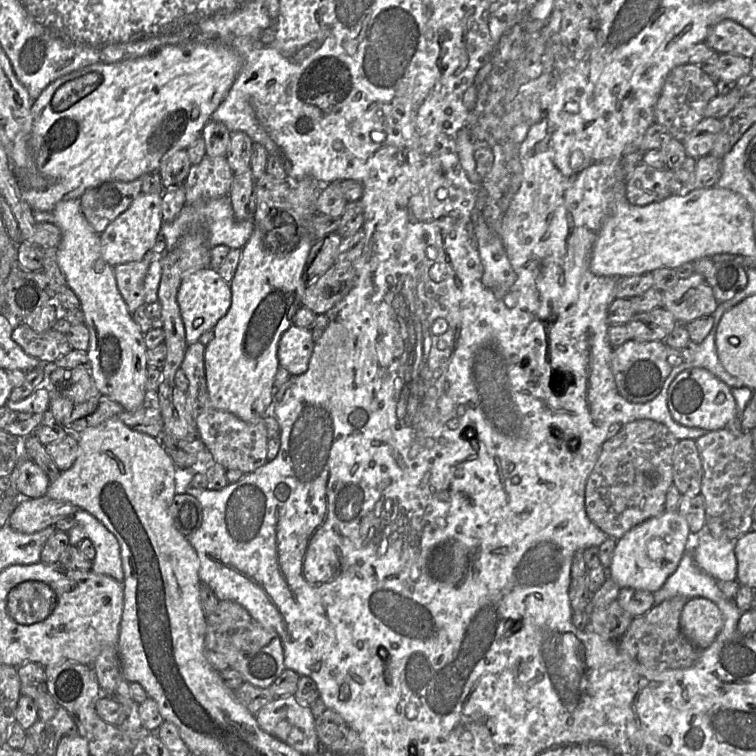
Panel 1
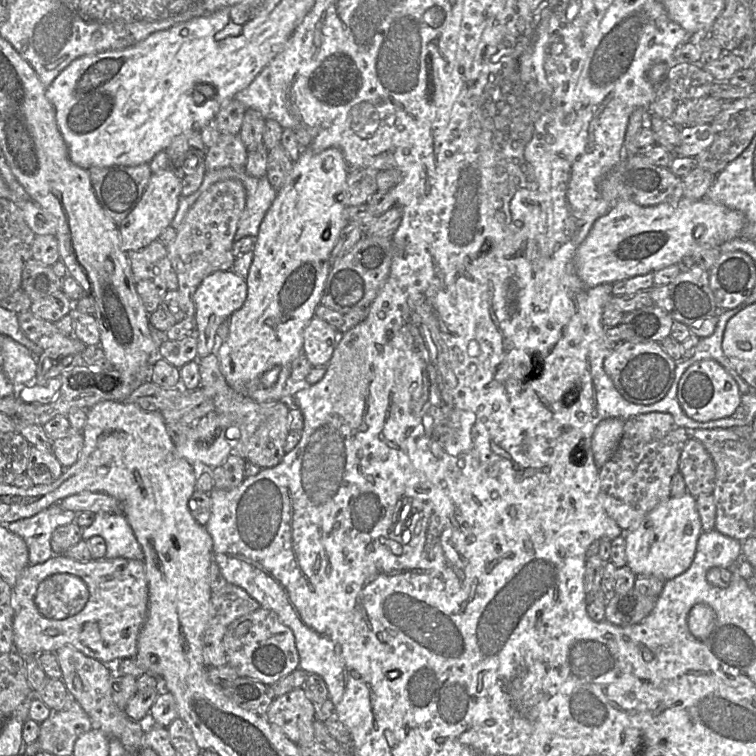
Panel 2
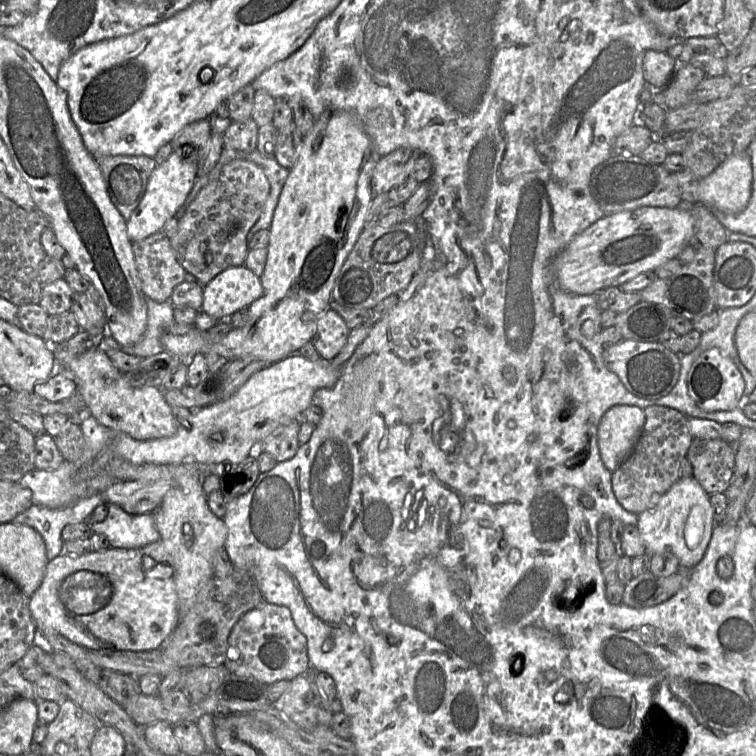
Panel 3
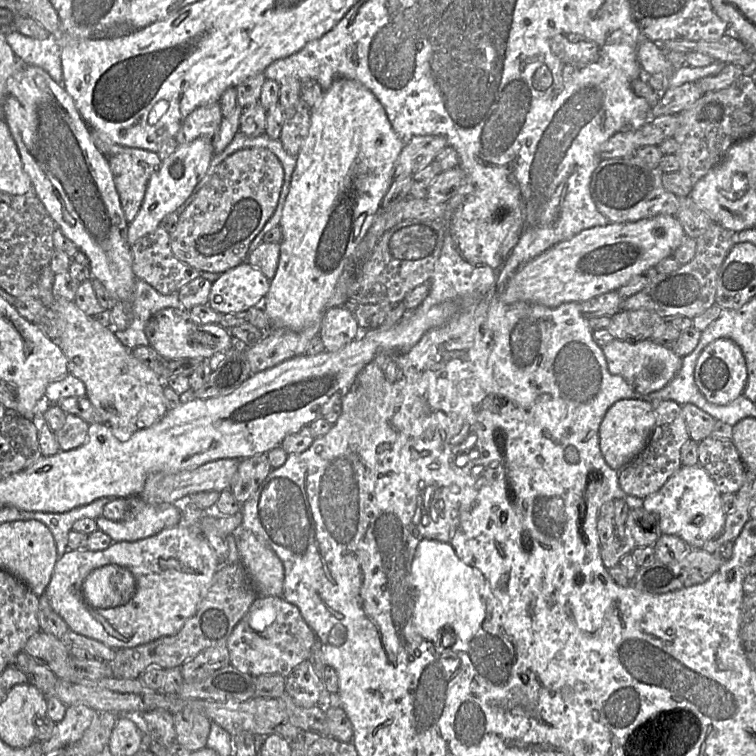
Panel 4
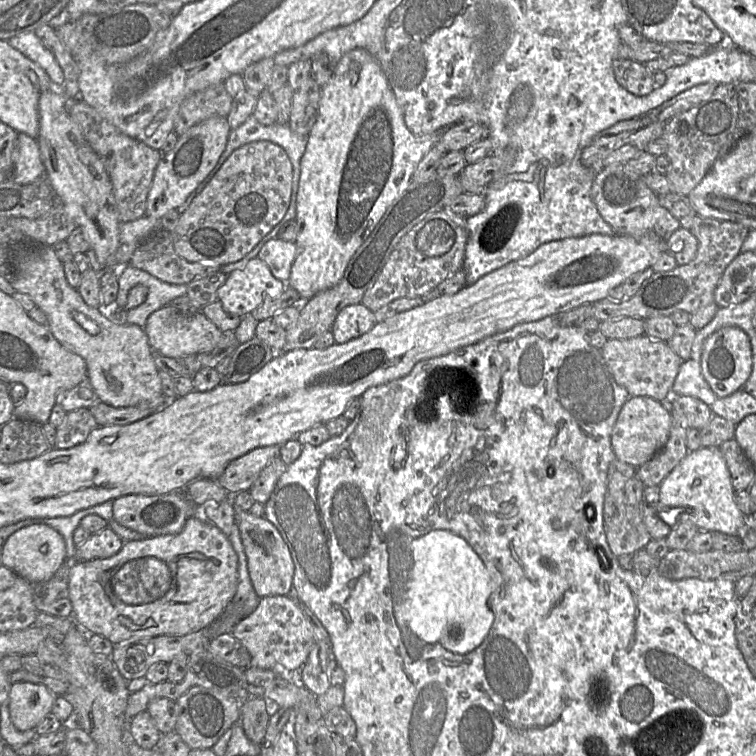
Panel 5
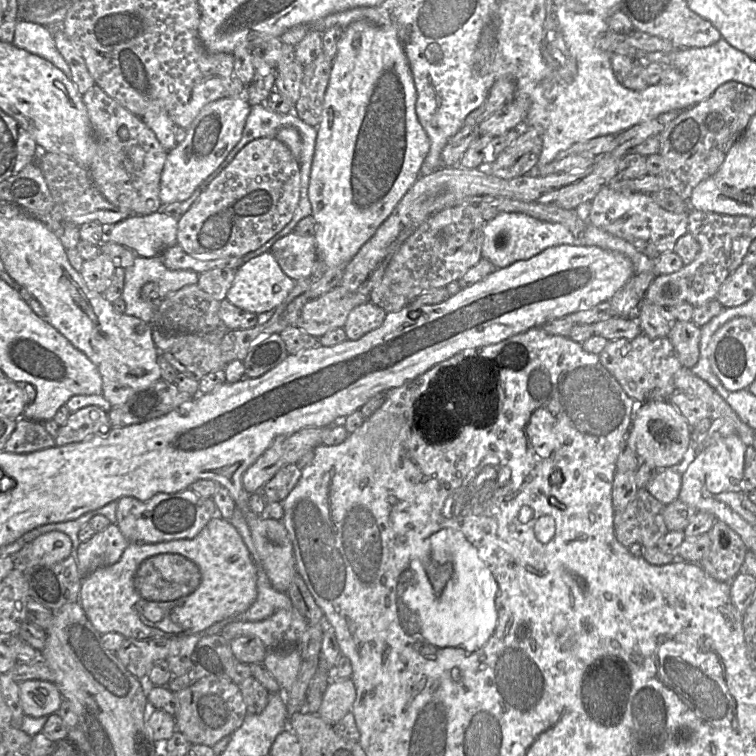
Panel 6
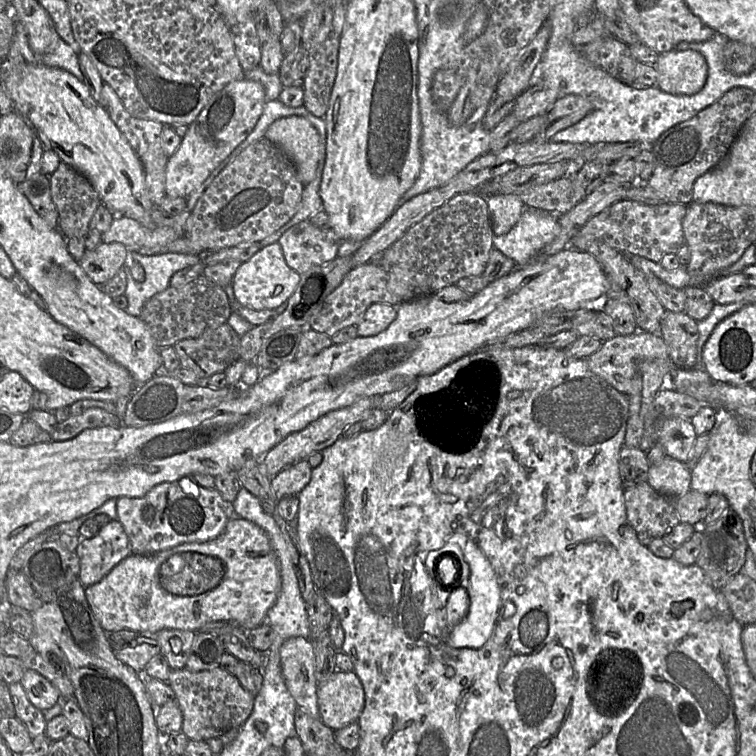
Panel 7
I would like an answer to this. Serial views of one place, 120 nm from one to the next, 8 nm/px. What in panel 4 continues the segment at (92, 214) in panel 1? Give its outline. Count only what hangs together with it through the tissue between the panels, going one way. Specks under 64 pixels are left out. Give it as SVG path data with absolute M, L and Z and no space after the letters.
M90 129L90 132L94 144L110 165L125 218L131 223L140 209L150 177L161 163L158 153L113 143L106 135L95 129Z

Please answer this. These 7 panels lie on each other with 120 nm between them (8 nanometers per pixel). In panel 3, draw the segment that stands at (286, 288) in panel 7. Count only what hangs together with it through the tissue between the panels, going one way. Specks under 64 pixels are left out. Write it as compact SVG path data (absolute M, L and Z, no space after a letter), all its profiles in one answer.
M245 265L230 267L204 285L201 311L223 320L246 309L263 291L260 277Z

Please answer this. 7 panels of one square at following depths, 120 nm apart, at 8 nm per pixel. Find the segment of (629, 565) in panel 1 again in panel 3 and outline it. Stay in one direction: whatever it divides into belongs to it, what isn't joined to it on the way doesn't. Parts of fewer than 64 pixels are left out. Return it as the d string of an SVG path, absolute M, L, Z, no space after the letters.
M693 476L679 478L655 505L640 513L637 519L636 526L645 543L646 553L652 555L671 552L678 558L682 569L692 569L701 561L711 539L713 528L716 525L710 495L705 492Z

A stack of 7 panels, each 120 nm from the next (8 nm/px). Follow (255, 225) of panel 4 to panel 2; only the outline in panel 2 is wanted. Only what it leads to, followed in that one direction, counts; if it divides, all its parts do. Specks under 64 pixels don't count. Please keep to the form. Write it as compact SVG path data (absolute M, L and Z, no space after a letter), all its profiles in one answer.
M226 179L212 184L191 206L176 230L176 238L166 248L178 280L180 307L187 318L194 316L193 297L202 280L213 272L232 269L234 237L245 207L246 190L241 181Z

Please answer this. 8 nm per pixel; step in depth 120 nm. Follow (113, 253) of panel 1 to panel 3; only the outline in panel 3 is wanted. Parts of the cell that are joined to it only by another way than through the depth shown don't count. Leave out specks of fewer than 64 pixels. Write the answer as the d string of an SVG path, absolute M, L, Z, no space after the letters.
M172 153L161 165L157 165L150 175L145 194L127 220L127 235L131 242L137 242L161 231L163 225L174 217L185 202L196 182L197 162L187 162Z

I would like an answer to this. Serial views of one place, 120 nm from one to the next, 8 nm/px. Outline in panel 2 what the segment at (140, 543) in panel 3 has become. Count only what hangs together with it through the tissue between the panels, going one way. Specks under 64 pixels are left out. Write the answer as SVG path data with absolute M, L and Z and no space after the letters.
M95 513L93 523L82 529L82 540L100 536L106 542L106 559L143 560L142 547L123 514Z

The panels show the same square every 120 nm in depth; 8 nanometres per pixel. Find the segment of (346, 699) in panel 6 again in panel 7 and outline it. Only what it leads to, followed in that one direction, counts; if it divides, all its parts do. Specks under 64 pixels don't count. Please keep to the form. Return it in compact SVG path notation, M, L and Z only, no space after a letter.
M336 671L318 685L318 707L321 721L333 731L357 722L365 705L361 680L354 671Z

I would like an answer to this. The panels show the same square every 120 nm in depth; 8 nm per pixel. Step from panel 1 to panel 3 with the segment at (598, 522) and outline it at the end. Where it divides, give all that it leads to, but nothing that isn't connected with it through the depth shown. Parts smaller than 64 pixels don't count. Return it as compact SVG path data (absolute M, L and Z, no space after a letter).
M659 405L644 409L645 424L629 457L612 472L611 485L619 504L639 515L655 505L680 478L680 467L693 440L688 417L682 412Z

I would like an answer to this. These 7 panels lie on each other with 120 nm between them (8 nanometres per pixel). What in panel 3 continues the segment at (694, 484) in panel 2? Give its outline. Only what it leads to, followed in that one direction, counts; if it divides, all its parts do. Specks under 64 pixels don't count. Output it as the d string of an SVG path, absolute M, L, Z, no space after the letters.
M693 438L686 458L693 467L692 476L707 494L724 493L730 486L736 446L724 439Z

